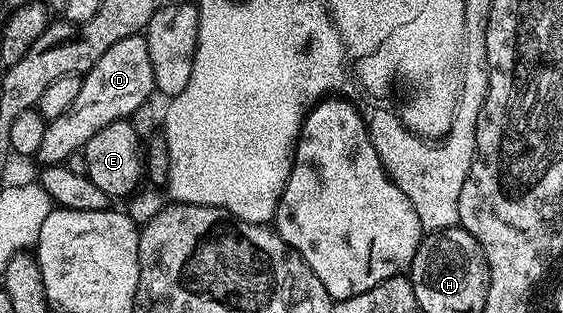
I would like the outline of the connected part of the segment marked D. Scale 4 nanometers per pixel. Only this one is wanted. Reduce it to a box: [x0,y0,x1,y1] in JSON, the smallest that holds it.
[35,34,154,165]

